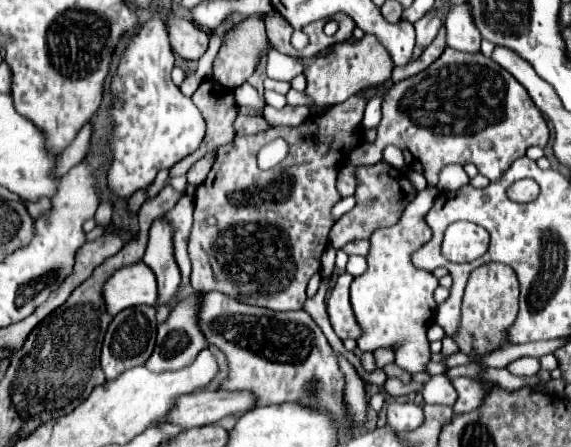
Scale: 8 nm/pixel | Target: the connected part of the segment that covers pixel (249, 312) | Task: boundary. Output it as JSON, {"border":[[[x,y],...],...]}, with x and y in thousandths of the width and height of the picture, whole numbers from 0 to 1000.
{"border":[[[352,653],[349,667],[352,702],[345,711],[345,729],[352,729],[359,761],[370,774],[380,774],[401,810],[401,837],[387,855],[384,872],[436,872],[440,881],[450,881],[450,904],[527,899],[527,908],[562,908],[562,917],[590,926],[590,944],[597,944],[597,957],[604,957],[604,917],[597,917],[604,837],[597,837],[597,823],[590,819],[590,796],[576,774],[569,747],[534,694],[478,698],[468,689],[422,680],[387,653]]]}

